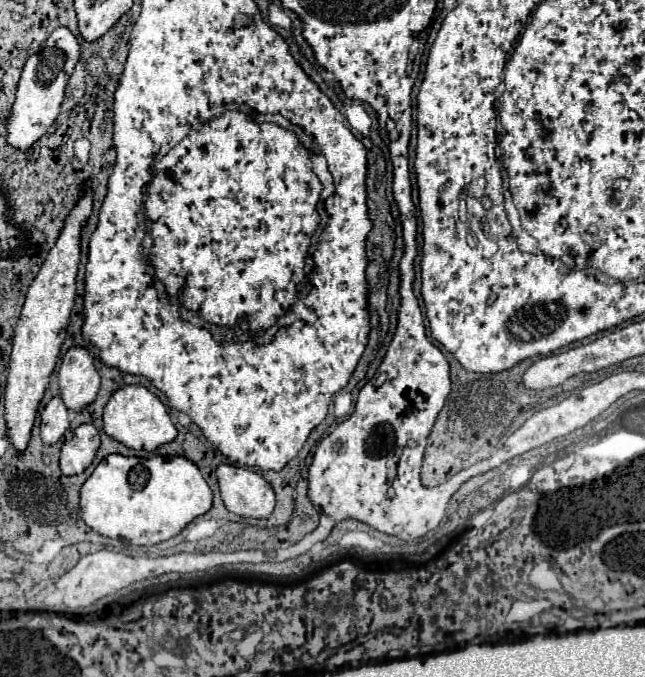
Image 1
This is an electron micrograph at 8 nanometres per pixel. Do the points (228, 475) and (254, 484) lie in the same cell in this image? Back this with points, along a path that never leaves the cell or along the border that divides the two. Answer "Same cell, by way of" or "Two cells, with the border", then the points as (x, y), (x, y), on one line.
Same cell, by way of (253, 488)

